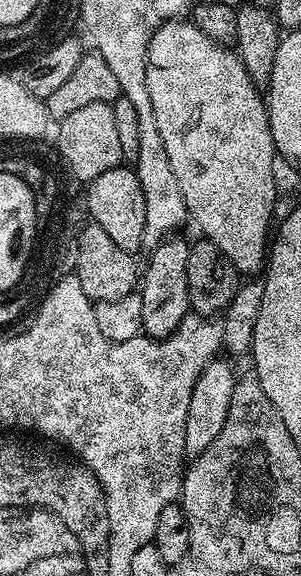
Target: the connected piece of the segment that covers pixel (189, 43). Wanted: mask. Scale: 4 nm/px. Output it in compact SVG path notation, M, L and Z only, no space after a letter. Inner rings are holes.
M188 19L167 21L154 31L148 44L146 59L146 87L150 87L150 103L154 107L154 119L158 123L158 131L162 135L162 143L166 143L166 155L170 158L170 171L174 171L174 179L178 179L178 187L182 190L182 199L186 199L189 218L201 229L200 233L218 247L222 254L233 264L240 275L256 275L265 268L270 248L270 230L273 228L272 219L276 212L278 197L276 197L276 169L272 164L278 161L274 147L274 139L270 135L268 122L268 106L261 90L250 79L246 67L242 67L242 59L235 48L219 45L210 35L206 35Z

